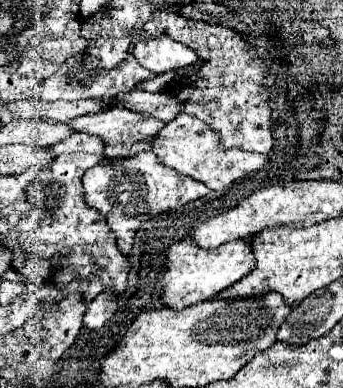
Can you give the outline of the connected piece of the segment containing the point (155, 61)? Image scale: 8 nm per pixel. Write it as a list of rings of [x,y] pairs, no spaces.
[[[168,36],[139,42],[133,50],[133,56],[142,67],[153,70],[157,74],[175,68],[185,68],[197,60],[197,54],[193,50],[171,40]]]

